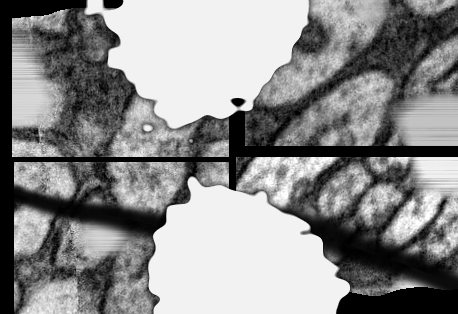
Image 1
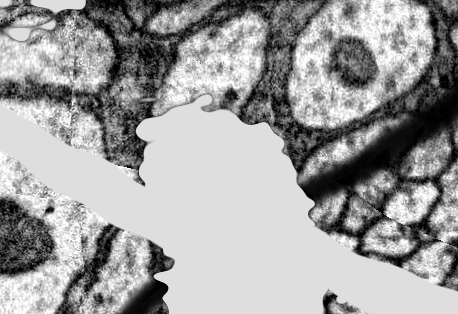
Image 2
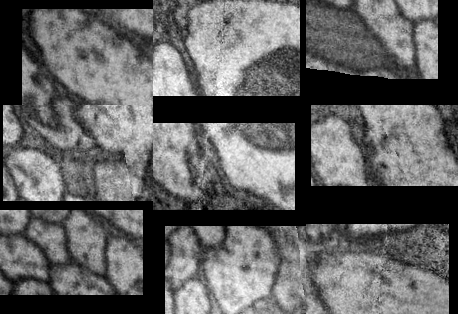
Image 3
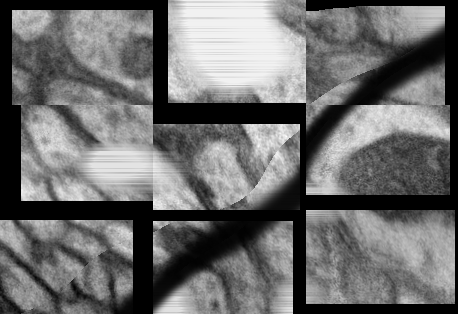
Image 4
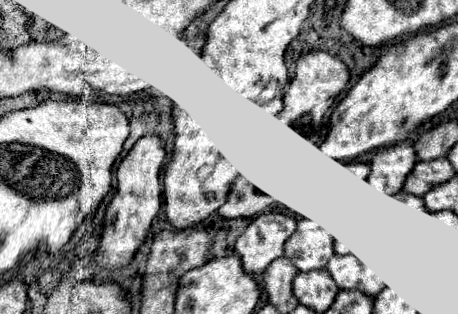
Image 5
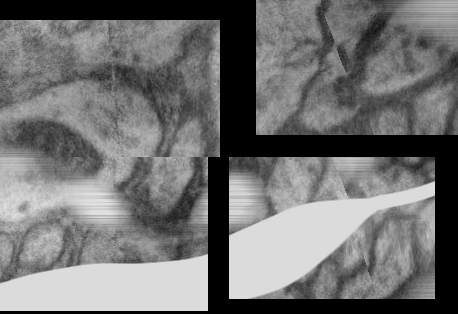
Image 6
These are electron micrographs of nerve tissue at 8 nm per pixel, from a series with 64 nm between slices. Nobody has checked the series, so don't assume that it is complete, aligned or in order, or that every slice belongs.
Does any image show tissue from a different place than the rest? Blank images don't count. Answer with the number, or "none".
none

